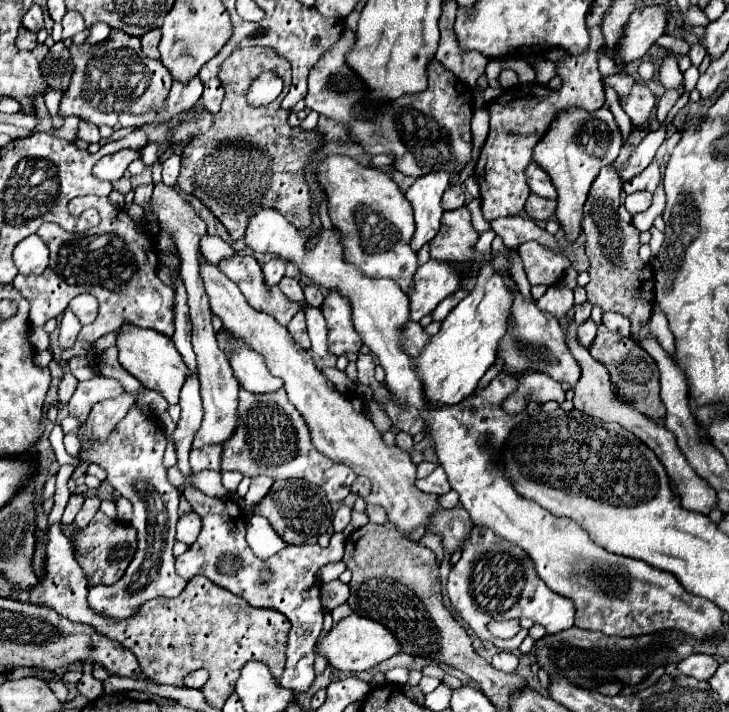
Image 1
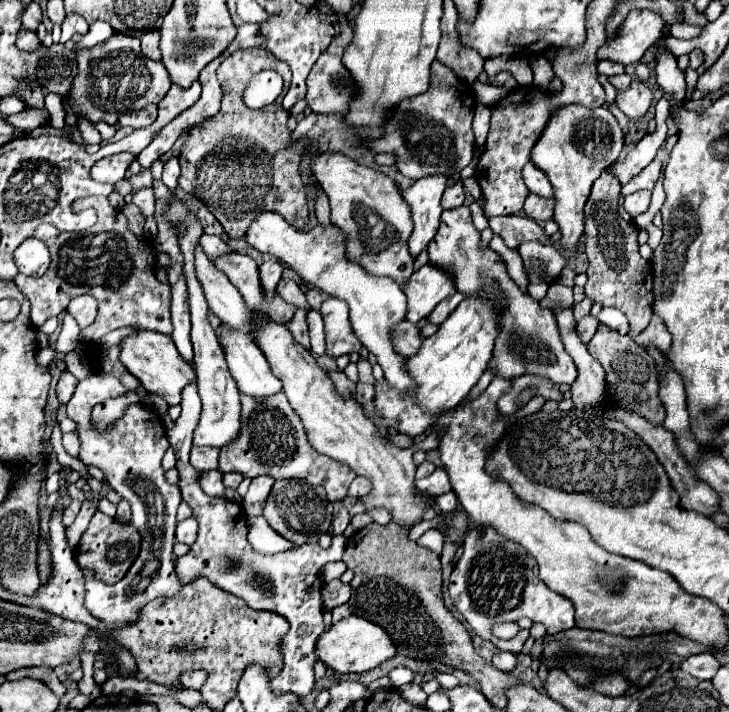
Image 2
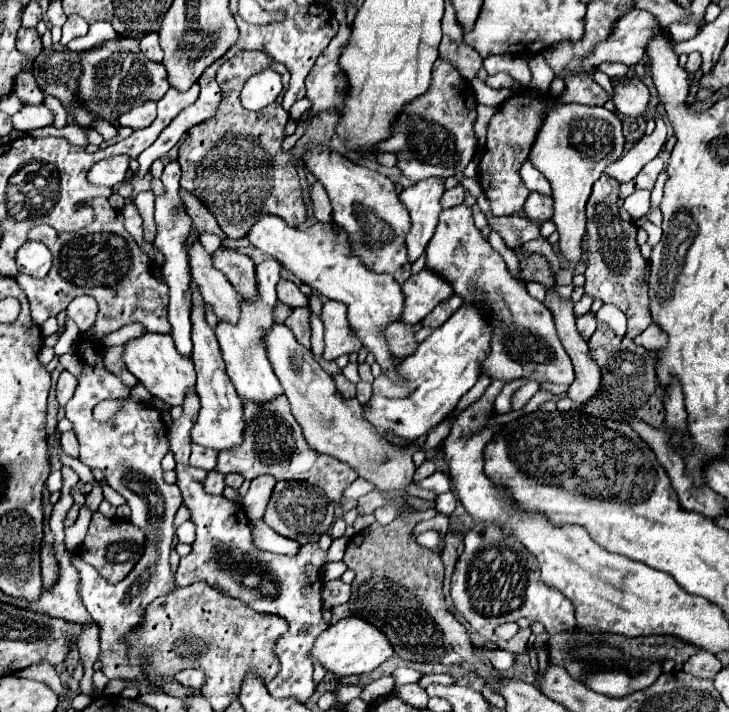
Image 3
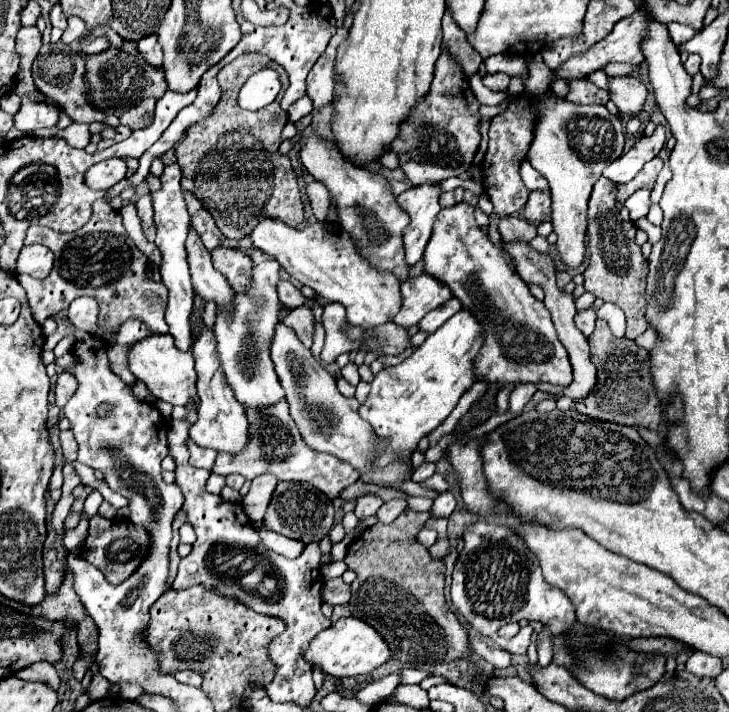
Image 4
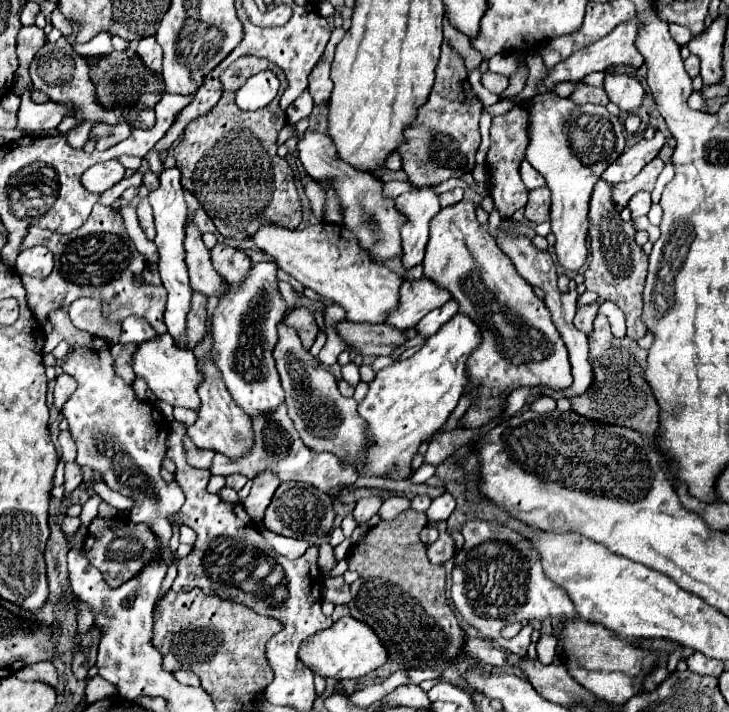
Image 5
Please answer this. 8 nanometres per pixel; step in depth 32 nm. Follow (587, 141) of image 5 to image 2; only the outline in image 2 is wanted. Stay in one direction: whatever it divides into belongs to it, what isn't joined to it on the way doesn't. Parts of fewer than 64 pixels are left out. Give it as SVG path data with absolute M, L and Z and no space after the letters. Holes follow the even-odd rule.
M566 106L552 114L548 126L544 128L540 140L532 148L532 162L550 178L554 188L554 220L562 232L562 244L566 250L574 252L576 242L584 232L584 204L590 194L594 180L600 172L616 162L624 146L624 134L612 116L612 112L602 108L584 108L584 106Z

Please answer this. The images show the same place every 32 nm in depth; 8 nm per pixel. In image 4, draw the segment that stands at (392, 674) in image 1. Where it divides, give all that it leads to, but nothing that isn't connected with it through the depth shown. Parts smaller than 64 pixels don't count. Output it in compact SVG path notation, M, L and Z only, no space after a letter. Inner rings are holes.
M402 668L398 671L402 684L419 684L431 674L413 668Z

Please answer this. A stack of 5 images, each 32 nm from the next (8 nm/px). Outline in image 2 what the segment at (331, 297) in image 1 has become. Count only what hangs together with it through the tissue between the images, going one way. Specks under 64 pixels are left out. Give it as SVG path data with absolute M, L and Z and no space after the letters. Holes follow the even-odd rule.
M328 296L320 310L326 324L326 354L342 356L350 352L358 352L362 348L358 336L352 332L352 324L348 320L348 304L344 300Z

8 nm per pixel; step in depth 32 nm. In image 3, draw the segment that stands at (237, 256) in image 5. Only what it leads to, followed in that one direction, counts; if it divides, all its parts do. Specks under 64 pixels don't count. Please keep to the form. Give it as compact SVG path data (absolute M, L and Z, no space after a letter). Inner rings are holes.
M218 250L214 254L214 266L226 274L226 278L232 282L232 286L238 290L238 294L254 302L258 294L258 284L256 284L256 266L252 258L236 252L236 250Z

